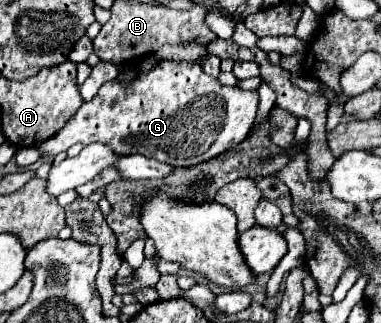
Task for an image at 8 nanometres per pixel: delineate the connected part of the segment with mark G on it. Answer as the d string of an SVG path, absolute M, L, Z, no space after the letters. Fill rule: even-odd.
M161 60L149 72L141 72L129 84L111 80L105 82L91 102L83 102L77 114L49 140L37 144L41 158L53 158L59 152L65 152L75 142L83 146L89 142L103 142L113 148L115 154L143 154L155 158L169 166L195 166L209 158L219 156L221 152L237 146L251 130L259 110L257 90L241 90L233 86L219 86L217 78L205 74L197 62L175 62Z

